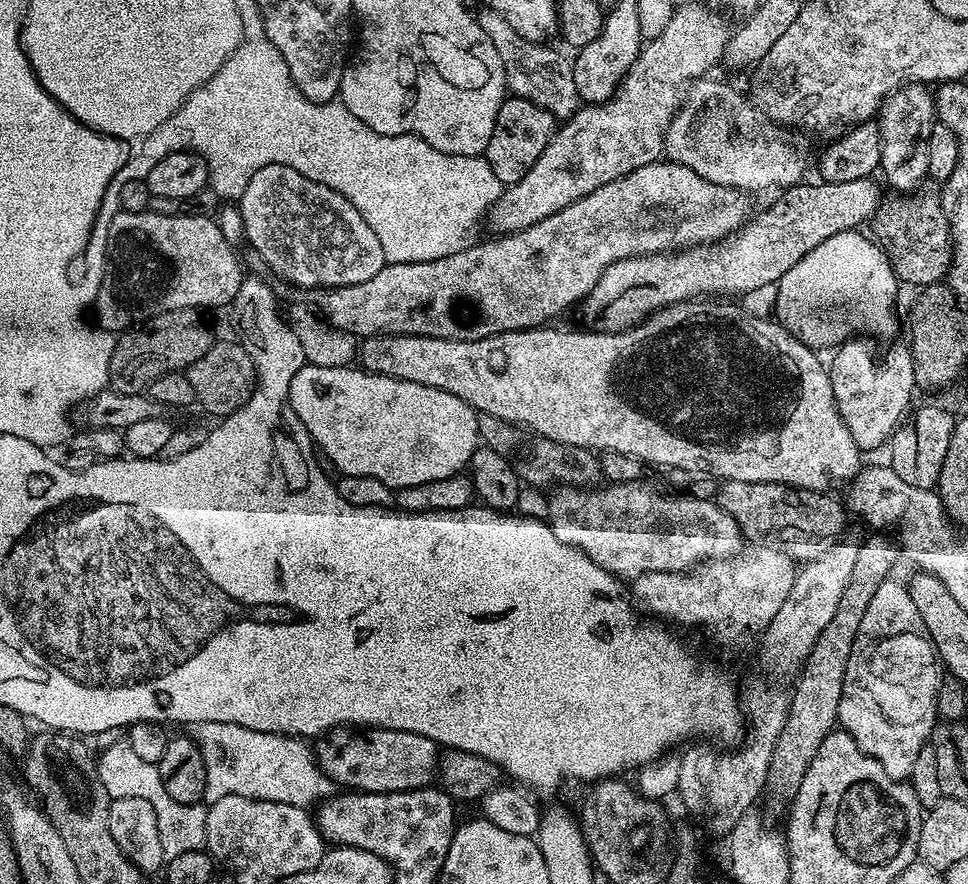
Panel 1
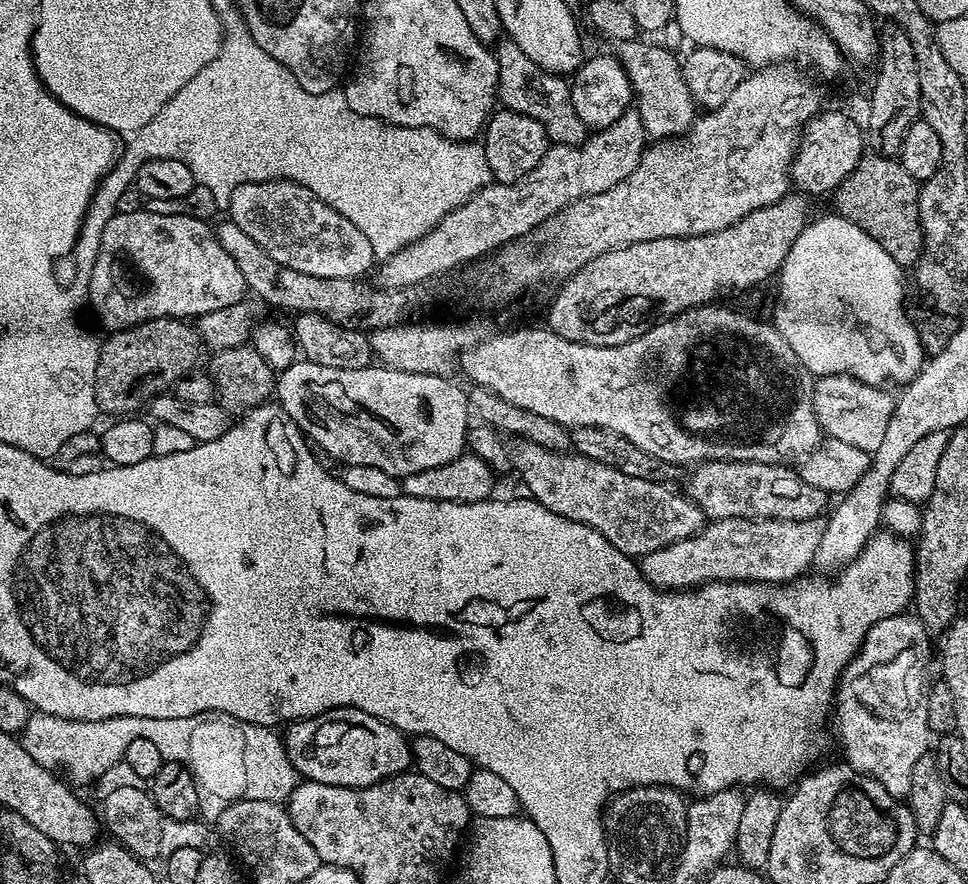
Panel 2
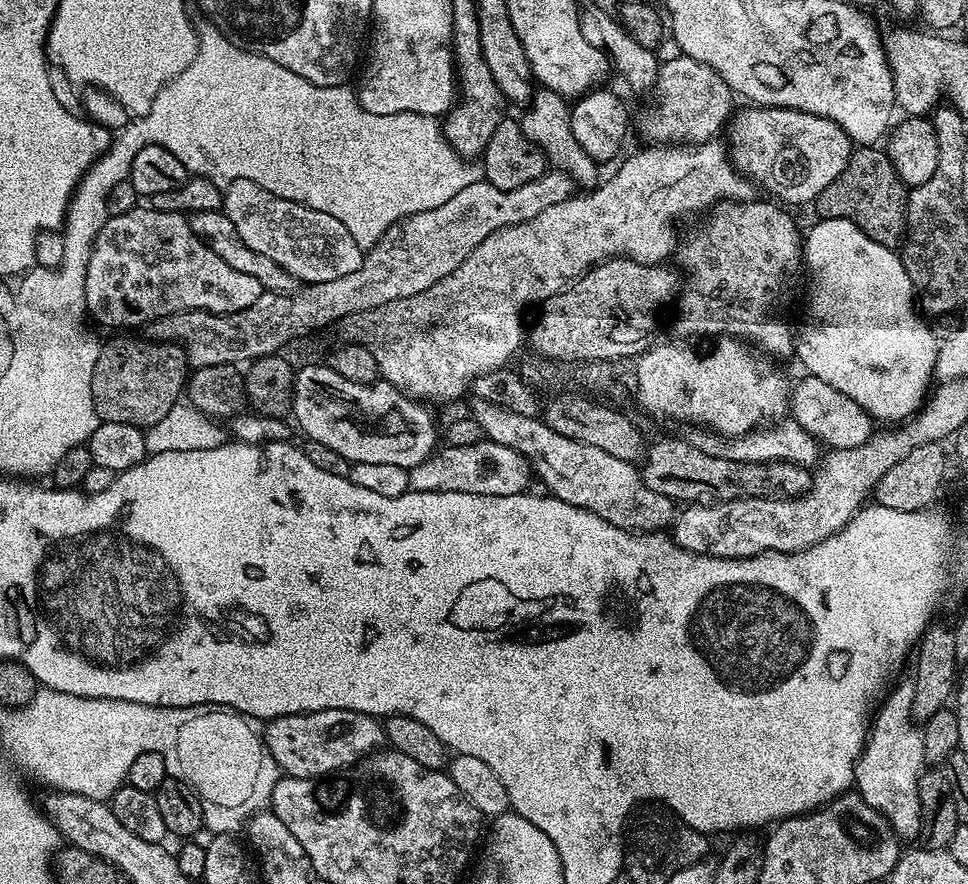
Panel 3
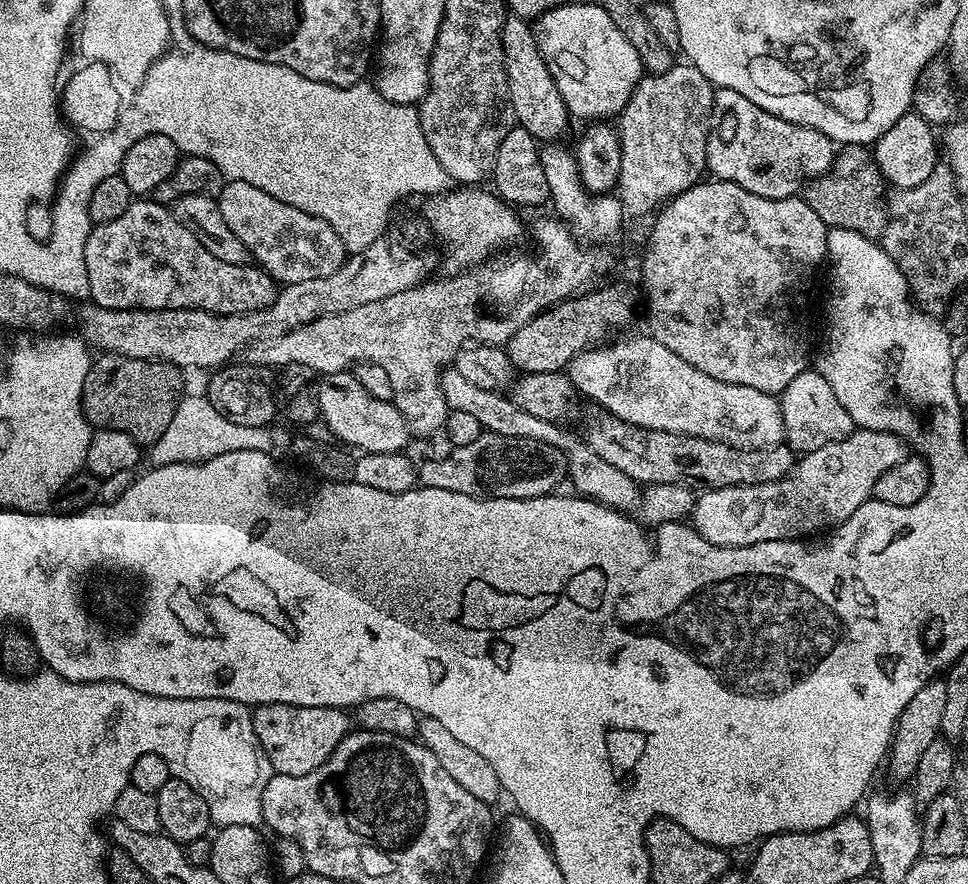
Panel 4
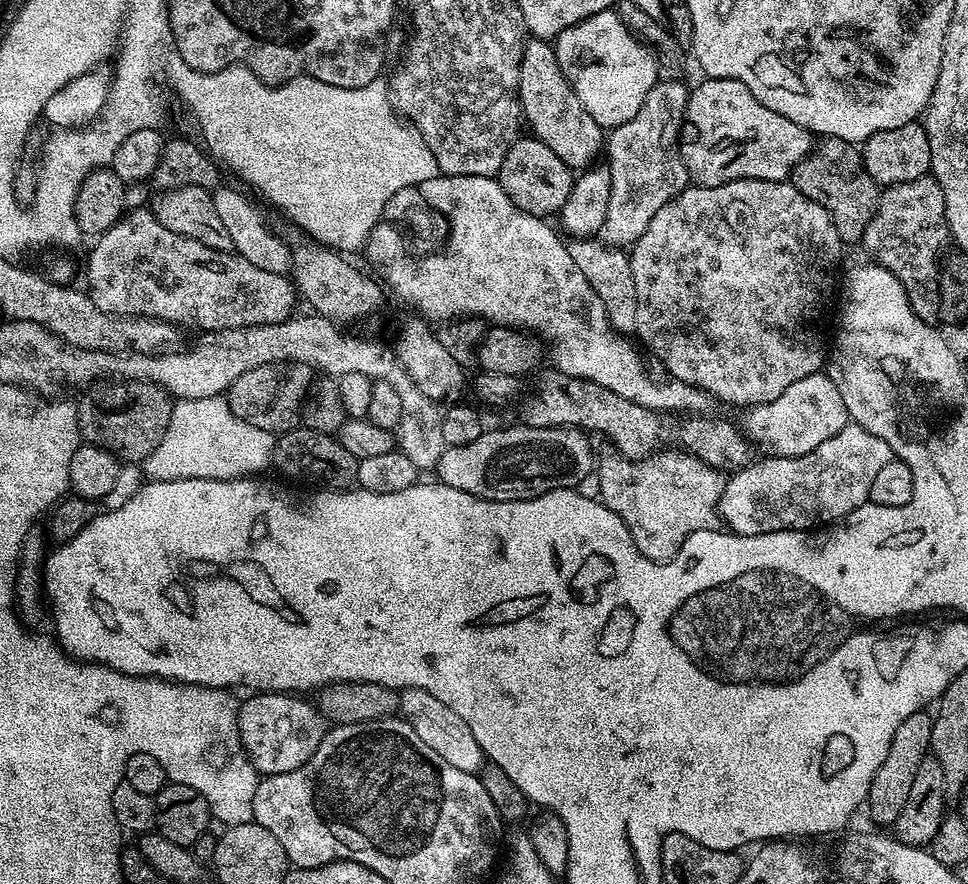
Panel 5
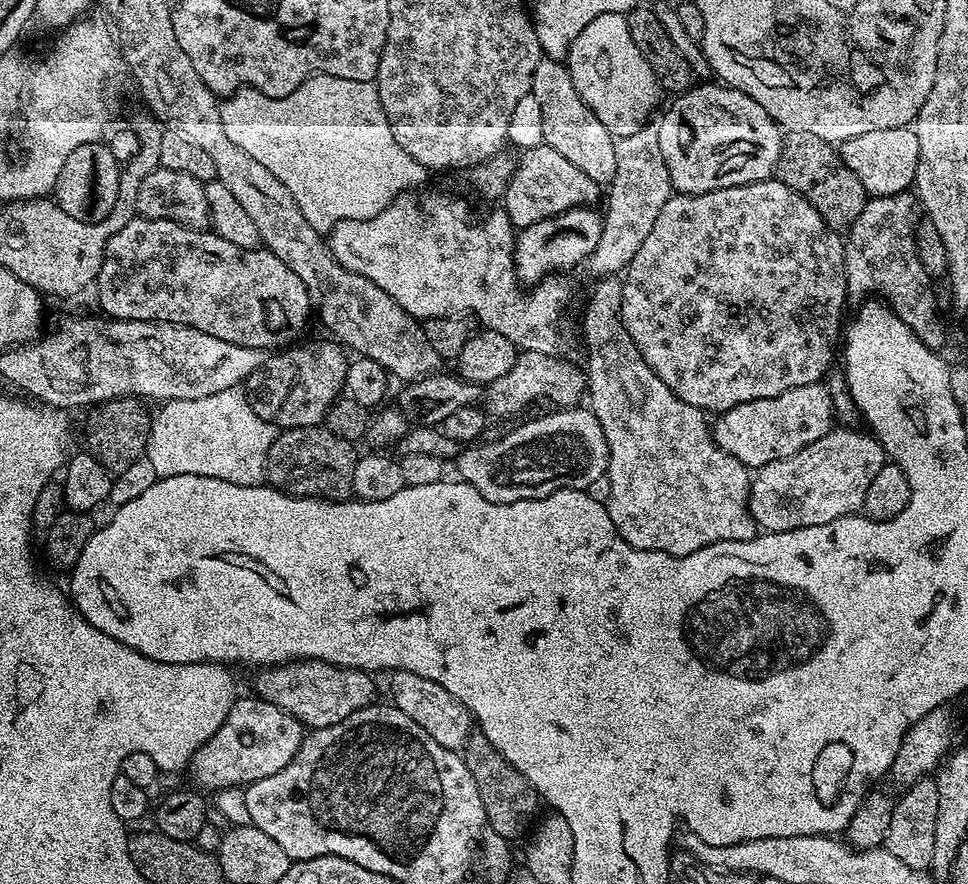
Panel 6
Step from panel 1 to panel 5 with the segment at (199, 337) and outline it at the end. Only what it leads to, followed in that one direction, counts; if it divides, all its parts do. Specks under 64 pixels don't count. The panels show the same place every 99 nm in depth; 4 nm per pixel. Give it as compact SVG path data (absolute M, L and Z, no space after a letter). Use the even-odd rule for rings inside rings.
M101 378L83 389L84 397L76 404L76 425L80 428L81 437L87 443L109 448L124 462L143 462L162 442L166 426L170 426L172 393L149 380L129 380L127 378Z

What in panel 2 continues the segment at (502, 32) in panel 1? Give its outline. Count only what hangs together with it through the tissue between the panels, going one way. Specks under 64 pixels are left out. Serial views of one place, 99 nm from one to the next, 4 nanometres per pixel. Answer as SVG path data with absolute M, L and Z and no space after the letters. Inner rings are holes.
M507 38L499 41L495 53L500 67L499 103L512 112L521 112L542 122L548 132L549 141L557 144L583 144L586 129L574 110L569 81L563 75L548 72L532 62L515 42Z

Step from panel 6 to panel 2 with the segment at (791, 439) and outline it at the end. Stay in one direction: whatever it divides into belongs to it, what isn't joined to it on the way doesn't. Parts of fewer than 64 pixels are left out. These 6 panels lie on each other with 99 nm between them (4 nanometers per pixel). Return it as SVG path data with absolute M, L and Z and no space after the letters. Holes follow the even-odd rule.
M822 376L813 383L812 405L825 437L848 442L873 454L886 435L886 426L896 410L897 401L888 390L875 384L864 384L855 376Z

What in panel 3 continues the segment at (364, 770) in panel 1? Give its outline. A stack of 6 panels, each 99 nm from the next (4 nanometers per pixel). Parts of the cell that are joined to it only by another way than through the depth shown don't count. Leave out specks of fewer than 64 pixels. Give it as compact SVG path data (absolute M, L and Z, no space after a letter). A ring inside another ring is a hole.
M354 710L299 712L267 721L262 728L262 743L271 763L275 767L277 764L285 777L314 780L349 768L357 760L372 755L385 743L384 726L377 717Z

